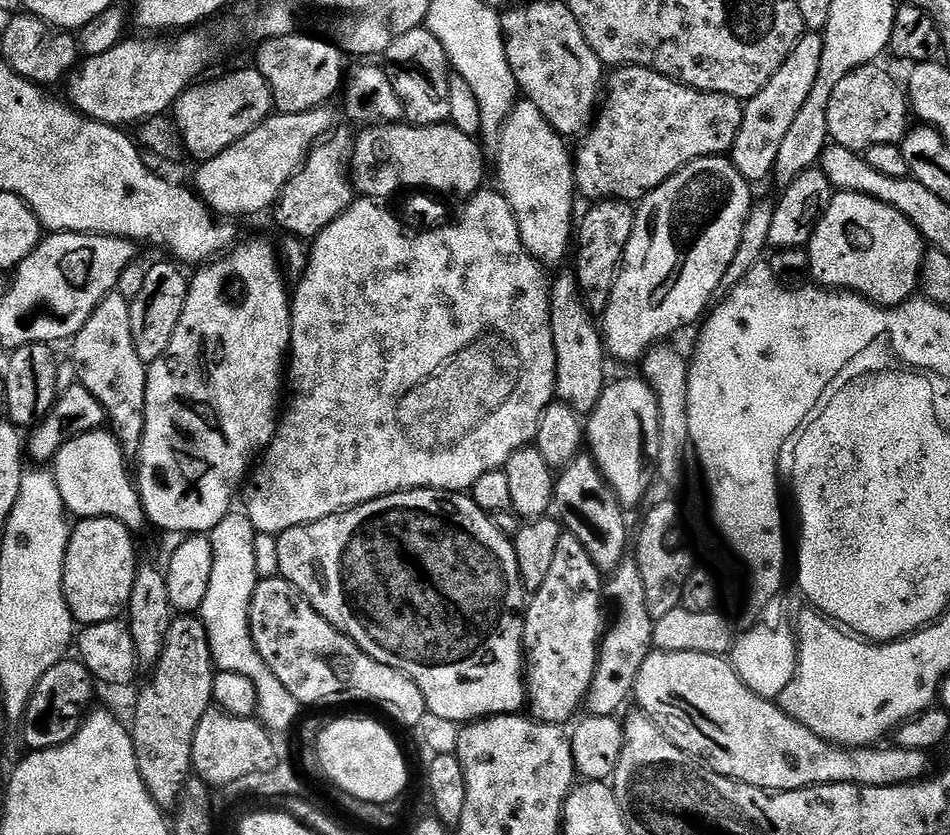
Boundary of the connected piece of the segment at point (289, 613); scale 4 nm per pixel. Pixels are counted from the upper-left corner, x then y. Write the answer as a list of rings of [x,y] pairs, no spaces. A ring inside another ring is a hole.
[[[283,578],[257,587],[256,596],[250,602],[250,630],[258,654],[266,666],[270,666],[274,678],[278,678],[302,706],[328,704],[349,692],[376,704],[393,704],[408,720],[415,721],[426,712],[424,695],[416,681],[405,672],[367,656],[350,637],[326,622],[307,598]]]

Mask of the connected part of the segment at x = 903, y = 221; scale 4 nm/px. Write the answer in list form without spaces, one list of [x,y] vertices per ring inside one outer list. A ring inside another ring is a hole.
[[[837,191],[821,211],[806,251],[817,285],[855,292],[881,306],[895,306],[917,291],[926,244],[919,230],[894,206],[864,193]]]

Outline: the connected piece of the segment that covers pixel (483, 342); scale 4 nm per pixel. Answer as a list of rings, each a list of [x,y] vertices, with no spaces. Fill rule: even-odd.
[[[499,190],[475,192],[472,196],[472,208],[468,208],[464,220],[460,220],[460,224],[456,224],[456,228],[444,228],[444,232],[427,232],[424,236],[412,236],[412,231],[409,230],[408,224],[405,221],[400,221],[394,213],[387,212],[380,204],[383,203],[377,202],[372,198],[353,199],[350,207],[338,218],[334,218],[334,222],[330,222],[330,226],[326,226],[311,241],[312,248],[310,244],[310,251],[306,256],[304,270],[299,273],[297,279],[300,281],[297,282],[296,288],[294,284],[294,291],[290,296],[292,306],[292,343],[290,345],[290,363],[286,368],[286,384],[287,387],[292,387],[292,401],[289,404],[287,401],[286,407],[279,417],[276,435],[273,436],[272,443],[268,445],[262,459],[259,461],[259,464],[261,463],[260,468],[258,464],[258,466],[251,469],[250,479],[246,484],[248,493],[244,496],[245,506],[243,505],[243,507],[246,509],[246,515],[250,518],[250,522],[256,527],[257,533],[277,537],[280,533],[290,530],[299,524],[313,524],[327,516],[335,516],[341,512],[347,512],[349,508],[356,508],[359,504],[365,504],[395,492],[407,492],[410,488],[435,488],[441,492],[467,493],[472,484],[478,482],[478,478],[482,478],[484,472],[503,469],[510,457],[519,448],[529,447],[535,441],[538,422],[544,413],[544,407],[552,403],[556,396],[556,355],[554,354],[554,334],[550,330],[550,302],[548,301],[550,280],[549,277],[544,277],[545,269],[540,261],[534,259],[524,249],[524,243],[518,234],[518,222],[514,218],[514,214],[502,193]]]

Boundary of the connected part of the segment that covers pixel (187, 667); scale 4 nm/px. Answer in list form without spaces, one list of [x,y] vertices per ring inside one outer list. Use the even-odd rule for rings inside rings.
[[[180,614],[173,619],[154,671],[152,681],[139,689],[137,716],[130,731],[142,782],[152,801],[161,809],[168,810],[176,804],[184,785],[193,775],[194,734],[198,730],[198,722],[202,722],[214,704],[212,687],[217,669],[212,662],[206,626],[199,615]]]

